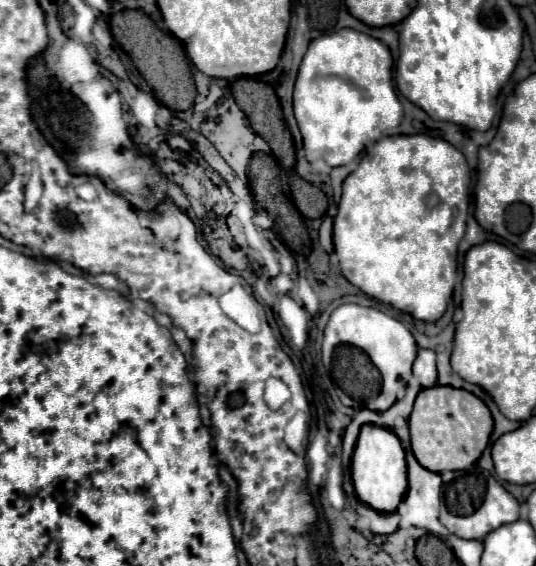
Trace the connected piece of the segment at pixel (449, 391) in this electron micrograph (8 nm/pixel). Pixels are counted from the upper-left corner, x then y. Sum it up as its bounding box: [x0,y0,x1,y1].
[409,386,493,472]

